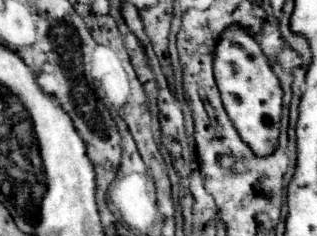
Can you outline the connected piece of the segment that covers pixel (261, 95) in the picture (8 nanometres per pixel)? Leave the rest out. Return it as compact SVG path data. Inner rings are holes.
M230 25L230 29L226 29L218 39L214 51L214 79L220 89L224 109L240 137L252 147L256 155L270 155L280 135L282 89L260 45L240 25Z

